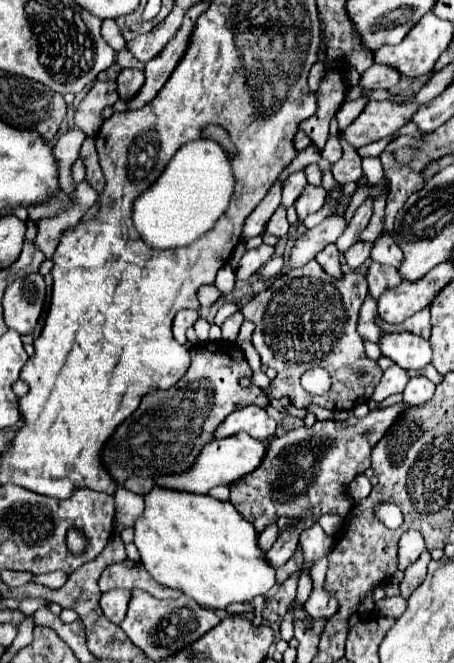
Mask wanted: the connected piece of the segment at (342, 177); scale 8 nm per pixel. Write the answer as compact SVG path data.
M342 137L340 141L342 141L344 155L342 155L340 161L336 161L336 163L332 165L332 175L334 175L334 179L336 179L340 185L344 185L344 183L360 183L360 179L364 177L364 171L362 171L362 167L360 167L362 159L360 159L360 155L356 153L356 149L354 149L348 141L344 141L344 137Z

